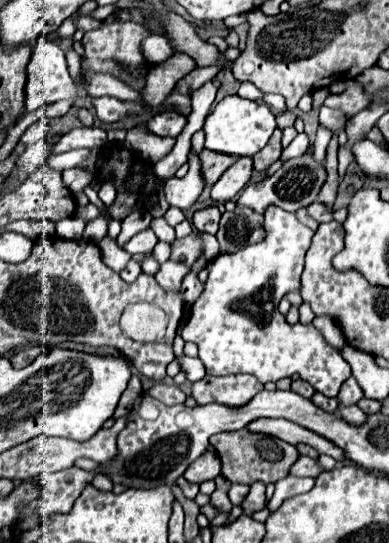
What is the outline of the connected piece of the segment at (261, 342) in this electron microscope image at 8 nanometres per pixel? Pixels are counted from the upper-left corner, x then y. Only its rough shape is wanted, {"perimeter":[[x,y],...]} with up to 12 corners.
{"perimeter":[[267,208],[263,242],[219,254],[181,336],[211,376],[351,376],[277,310],[313,230]]}

